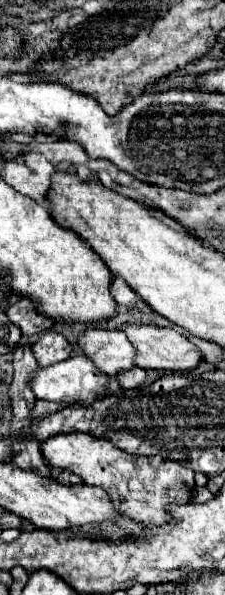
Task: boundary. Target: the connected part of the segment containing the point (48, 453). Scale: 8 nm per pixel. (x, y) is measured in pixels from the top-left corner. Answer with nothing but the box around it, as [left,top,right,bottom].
[41,433,195,527]

